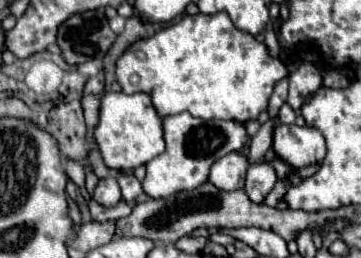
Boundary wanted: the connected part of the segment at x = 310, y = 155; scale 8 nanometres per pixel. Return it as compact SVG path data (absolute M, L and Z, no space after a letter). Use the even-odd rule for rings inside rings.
M277 124L273 132L273 148L279 158L293 168L319 164L325 158L325 138L319 130L297 124Z

